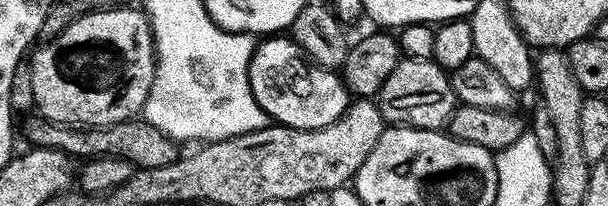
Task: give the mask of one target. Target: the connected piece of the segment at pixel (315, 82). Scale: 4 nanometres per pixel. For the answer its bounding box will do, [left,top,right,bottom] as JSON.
[247,34,325,128]

